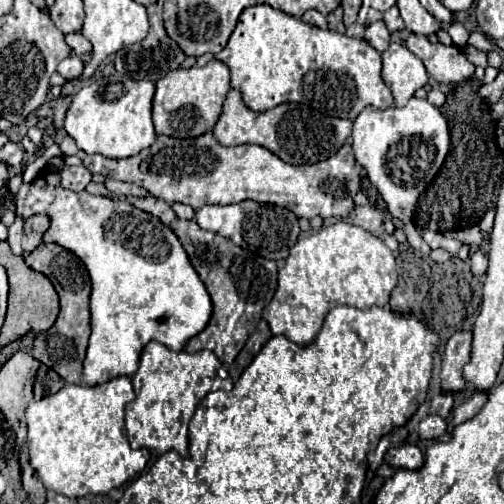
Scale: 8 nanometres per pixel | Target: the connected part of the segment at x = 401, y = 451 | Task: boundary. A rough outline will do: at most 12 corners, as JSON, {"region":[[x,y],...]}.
{"region":[[415,444],[389,448],[385,462],[417,470],[423,454]]}

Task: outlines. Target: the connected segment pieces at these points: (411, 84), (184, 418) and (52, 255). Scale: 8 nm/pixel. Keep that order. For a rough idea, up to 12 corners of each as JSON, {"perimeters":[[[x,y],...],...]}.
{"perimeters":[[[405,44],[381,54],[383,82],[395,106],[427,84],[423,62]],[[149,342],[125,406],[131,446],[189,458],[189,420],[230,365]],[[57,244],[27,266],[55,286],[61,312],[31,354],[81,382],[89,342],[89,274]]]}

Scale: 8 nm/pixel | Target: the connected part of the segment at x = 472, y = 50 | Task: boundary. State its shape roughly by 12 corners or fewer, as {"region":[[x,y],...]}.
{"region":[[467,45],[464,53],[476,67],[488,66],[486,53]]}

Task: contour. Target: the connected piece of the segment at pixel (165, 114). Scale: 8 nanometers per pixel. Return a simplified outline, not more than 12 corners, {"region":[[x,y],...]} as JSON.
{"region":[[219,60],[177,68],[155,84],[155,132],[213,130],[229,90]]}

